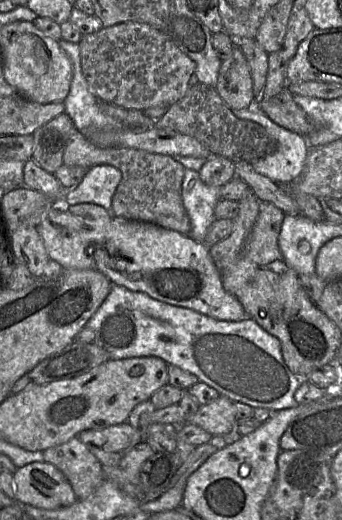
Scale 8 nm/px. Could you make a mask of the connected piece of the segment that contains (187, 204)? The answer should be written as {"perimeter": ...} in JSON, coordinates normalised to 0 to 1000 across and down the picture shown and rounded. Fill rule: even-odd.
{"perimeter":[[[544,325],[532,352],[532,387],[558,427],[553,454],[594,465],[632,423],[629,400],[643,387],[643,360],[591,350],[582,331]]]}

